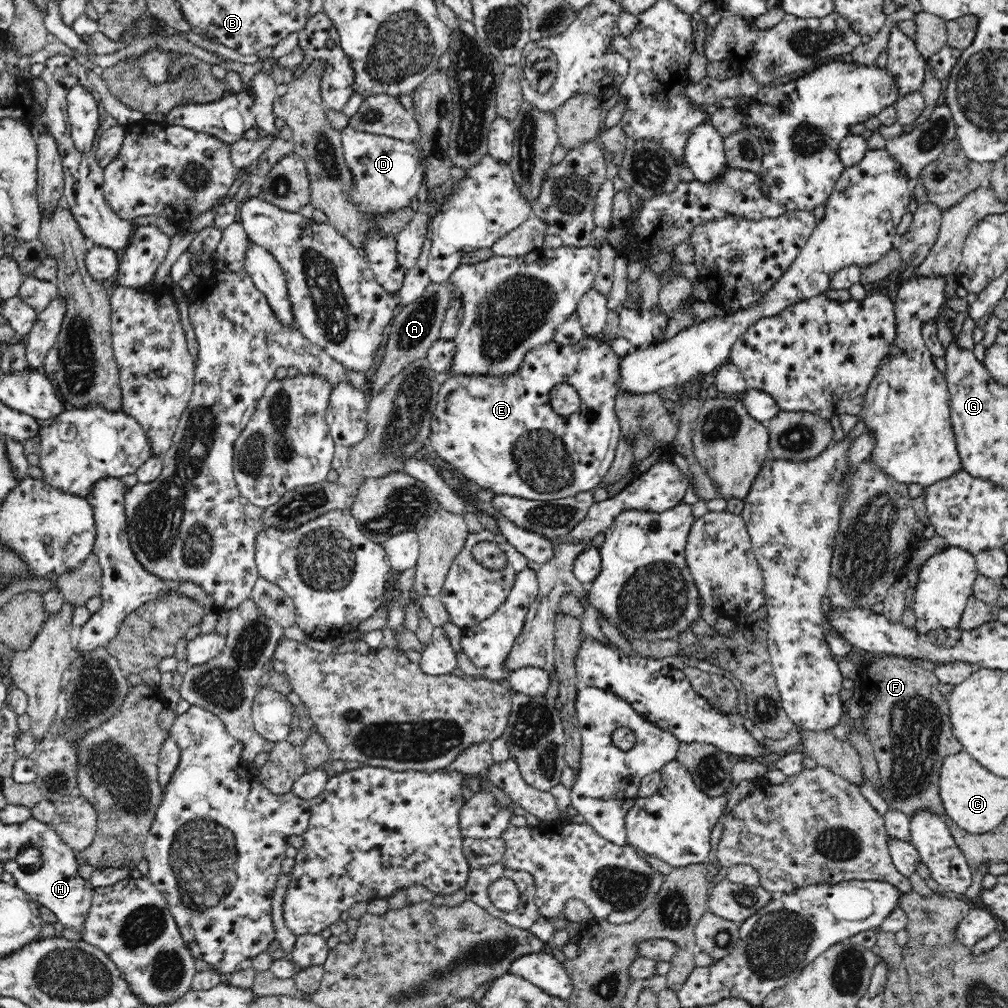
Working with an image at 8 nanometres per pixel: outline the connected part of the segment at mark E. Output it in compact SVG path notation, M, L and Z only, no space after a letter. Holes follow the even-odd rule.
M585 336L576 344L562 346L557 342L548 342L530 350L524 358L522 366L518 368L518 372L514 372L512 376L452 376L446 382L441 383L438 392L438 400L433 418L430 423L429 438L434 450L440 455L442 460L446 460L458 470L458 475L464 478L475 488L488 489L495 492L496 495L510 495L535 501L549 501L559 498L570 498L594 488L604 476L608 474L610 466L612 466L615 458L616 448L621 439L620 423L618 415L616 415L615 398L621 393L619 388L620 380L620 362L621 358L614 354L610 342L604 337ZM558 384L568 384L572 386L580 397L579 409L570 414L570 416L560 416L554 412L550 404L550 390Z

